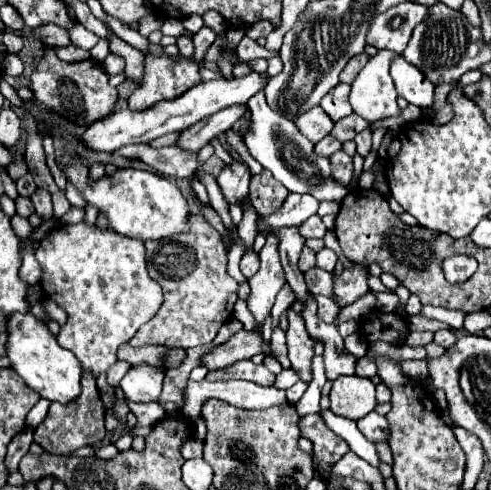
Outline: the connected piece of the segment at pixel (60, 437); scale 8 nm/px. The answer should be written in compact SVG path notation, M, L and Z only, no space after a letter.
M85 370L83 372L83 378L81 378L81 386L83 386L83 392L81 396L71 402L69 406L63 406L59 402L53 402L49 406L49 412L47 412L47 418L35 428L35 442L45 450L45 452L51 452L51 454L63 454L67 456L69 452L81 448L81 446L95 446L95 444L101 444L103 438L107 436L107 430L105 430L105 408L103 408L103 402L99 398L99 390L95 386L95 376Z

